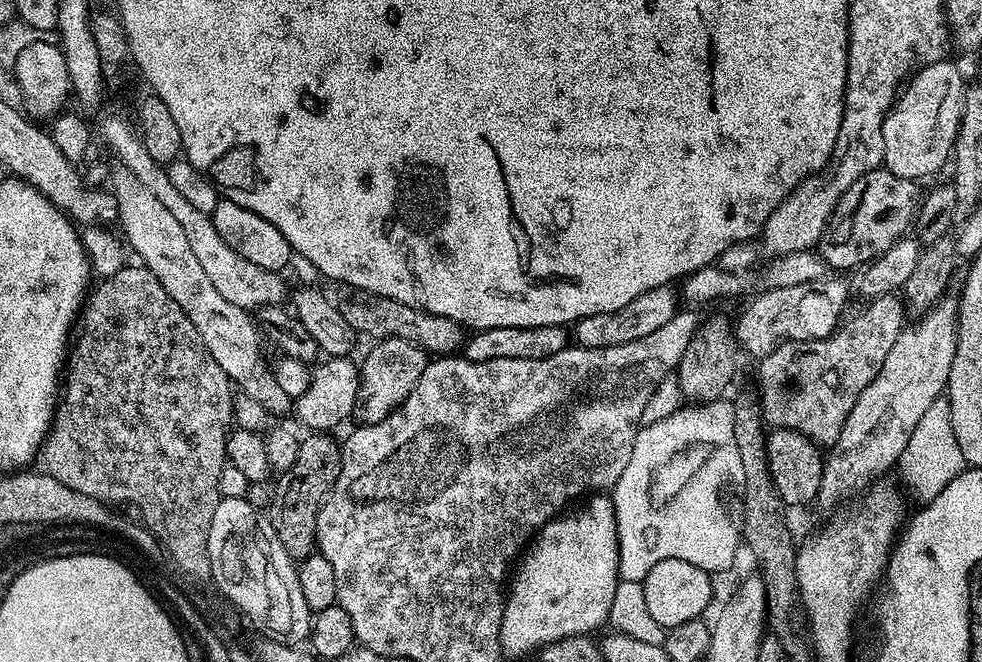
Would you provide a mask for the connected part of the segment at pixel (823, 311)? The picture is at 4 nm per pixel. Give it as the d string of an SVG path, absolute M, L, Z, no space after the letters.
M832 274L809 284L782 286L752 296L751 300L745 303L748 305L745 306L744 313L734 320L734 339L737 345L743 351L745 348L750 355L756 356L755 358L763 358L788 340L825 340L840 327L842 317L845 315L844 303L848 300L848 284L840 276L843 275Z

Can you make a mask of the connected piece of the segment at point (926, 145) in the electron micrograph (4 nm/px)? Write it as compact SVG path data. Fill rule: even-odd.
M941 58L933 60L931 64L925 64L917 67L915 71L909 75L906 83L901 87L896 100L892 104L892 108L888 111L888 116L884 119L882 126L882 142L884 143L884 162L883 167L889 168L894 174L898 174L898 178L906 178L917 182L923 181L923 176L932 176L944 163L949 163L950 157L953 155L956 146L956 135L960 129L960 115L964 113L964 93L966 91L966 80L960 77L960 72L952 64L947 64L947 59Z

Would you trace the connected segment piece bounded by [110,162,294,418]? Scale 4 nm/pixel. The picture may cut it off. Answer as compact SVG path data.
M119 162L113 163L112 185L110 191L116 199L118 224L124 227L123 237L127 245L140 255L139 263L148 268L174 302L182 306L182 310L194 322L194 330L202 334L202 342L206 342L206 350L214 354L214 362L226 370L228 379L243 395L254 398L258 406L262 406L272 418L284 418L293 407L293 397L278 386L273 369L264 365L260 354L260 340L256 334L258 324L250 317L249 309L234 306L234 302L222 298L220 291L213 286L210 278L202 271L198 257L192 253L190 241L182 230L182 225L173 218L170 210L126 170Z

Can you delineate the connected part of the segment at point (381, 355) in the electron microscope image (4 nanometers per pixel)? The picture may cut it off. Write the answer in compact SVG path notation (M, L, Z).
M386 338L375 341L373 348L359 361L360 385L354 409L354 420L357 425L377 424L382 422L395 410L414 390L418 378L422 378L422 370L426 370L430 359L429 353L414 346L414 342L405 342L403 338Z

